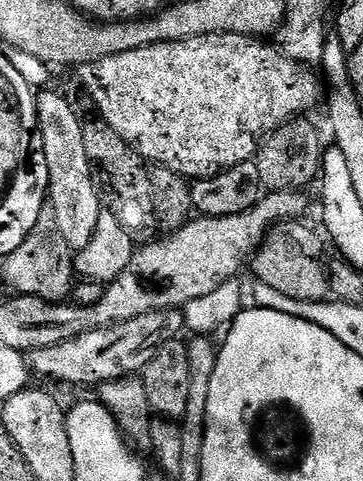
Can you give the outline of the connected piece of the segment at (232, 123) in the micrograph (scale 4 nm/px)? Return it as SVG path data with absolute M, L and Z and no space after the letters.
M223 32L222 34L206 34L205 36L199 36L198 38L186 38L185 40L179 40L178 42L162 42L161 44L151 44L150 46L142 46L138 50L126 50L126 54L114 54L110 58L102 58L98 62L90 62L89 64L79 65L78 72L80 72L80 84L82 87L88 91L89 96L92 98L93 102L96 103L96 108L98 111L99 119L103 120L110 127L113 128L114 132L119 135L119 137L124 138L126 143L132 147L137 154L149 165L161 164L162 167L168 168L172 172L176 172L178 175L187 178L189 181L193 180L205 180L211 176L217 176L219 172L224 172L227 168L233 168L238 166L242 162L247 160L252 160L255 157L256 153L260 150L260 145L267 140L268 135L271 134L274 130L278 130L282 127L283 124L288 123L289 120L293 118L303 117L305 114L308 114L308 111L315 106L316 103L321 103L322 100L322 80L319 75L316 76L311 67L299 64L297 60L291 60L289 56L285 56L283 52L280 51L279 47L273 46L271 43L265 42L263 39L257 38L255 36L243 36L242 34L230 34L229 32Z

